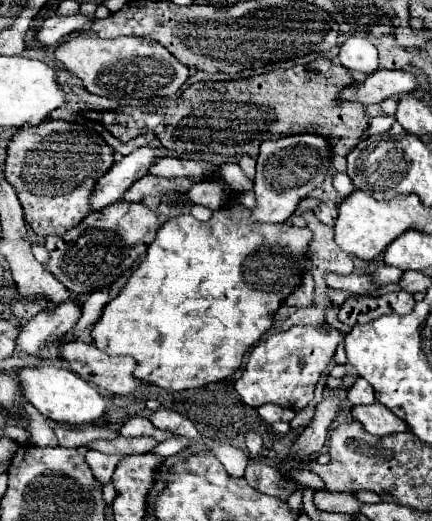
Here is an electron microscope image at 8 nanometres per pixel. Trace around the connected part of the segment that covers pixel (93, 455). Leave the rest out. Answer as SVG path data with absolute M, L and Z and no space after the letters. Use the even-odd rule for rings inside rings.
M90 450L90 452L86 454L86 462L88 462L88 466L92 468L94 476L96 476L102 484L106 484L106 482L112 478L112 472L116 470L116 466L120 464L122 458L126 458L126 456L124 456L124 454L108 456L108 454L94 452L94 450Z

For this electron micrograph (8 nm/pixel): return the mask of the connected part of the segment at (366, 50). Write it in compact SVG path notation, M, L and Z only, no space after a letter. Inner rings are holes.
M350 36L340 46L338 58L340 58L340 64L350 68L350 70L374 72L378 68L378 50L366 38Z

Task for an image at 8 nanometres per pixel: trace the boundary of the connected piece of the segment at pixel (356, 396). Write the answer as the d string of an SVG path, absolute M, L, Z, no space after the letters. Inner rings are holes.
M358 378L354 382L354 386L348 390L348 400L356 406L356 404L374 404L376 398L374 398L374 390L372 386L364 380L364 378Z

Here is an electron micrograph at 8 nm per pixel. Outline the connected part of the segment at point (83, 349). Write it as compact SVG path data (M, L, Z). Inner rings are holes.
M80 340L62 344L60 354L68 360L70 370L112 394L130 394L140 384L134 376L136 360L130 356L108 356L94 344Z

